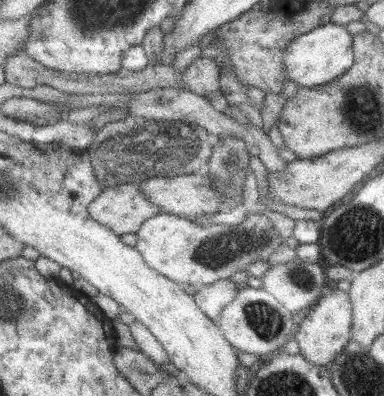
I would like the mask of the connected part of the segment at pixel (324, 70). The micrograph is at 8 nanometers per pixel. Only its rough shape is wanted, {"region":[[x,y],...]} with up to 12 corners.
{"region":[[330,22],[292,40],[288,79],[316,88],[353,64],[352,34]]}

